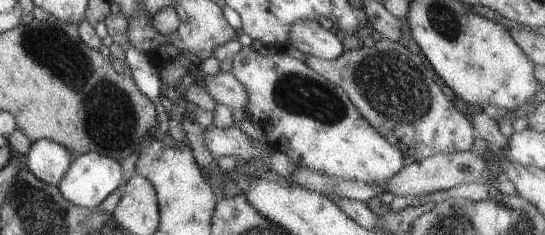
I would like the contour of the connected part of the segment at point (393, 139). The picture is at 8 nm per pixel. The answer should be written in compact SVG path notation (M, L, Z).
M382 38L372 47L363 45L357 50L343 51L343 55L339 55L337 59L319 59L306 54L305 56L304 64L309 69L341 87L369 125L391 145L399 147L405 156L414 157L415 162L438 153L466 152L473 148L475 137L472 122L445 96L441 87L435 82L435 73L431 71L431 67L405 46Z

